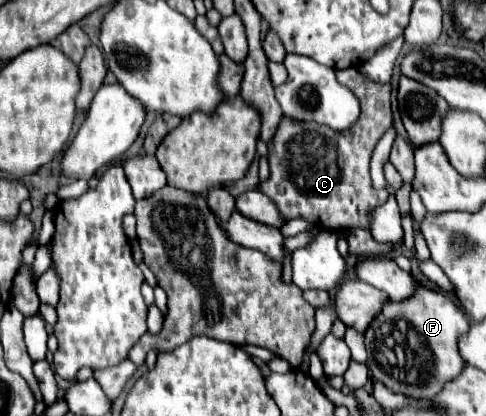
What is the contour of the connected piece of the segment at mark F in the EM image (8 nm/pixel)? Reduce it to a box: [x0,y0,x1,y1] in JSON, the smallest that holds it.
[364,288,470,400]

